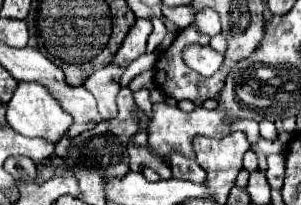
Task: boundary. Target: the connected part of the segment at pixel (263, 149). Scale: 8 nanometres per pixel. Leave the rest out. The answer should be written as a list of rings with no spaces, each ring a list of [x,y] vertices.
[[[261,137],[255,145],[251,146],[251,150],[253,150],[258,157],[259,170],[262,172],[266,172],[267,155],[269,153],[283,152],[284,146],[278,139],[275,141],[269,141]]]

